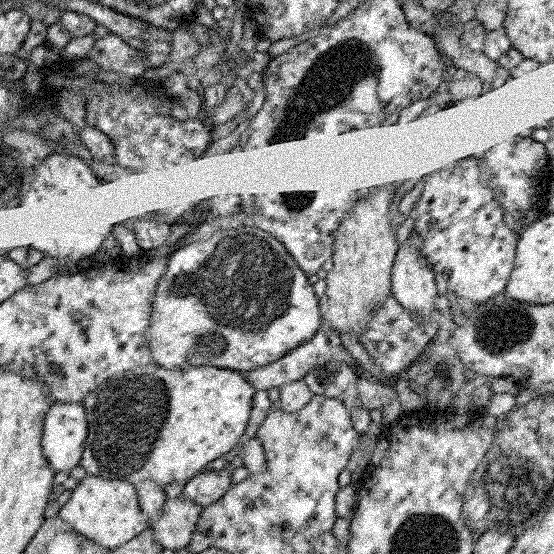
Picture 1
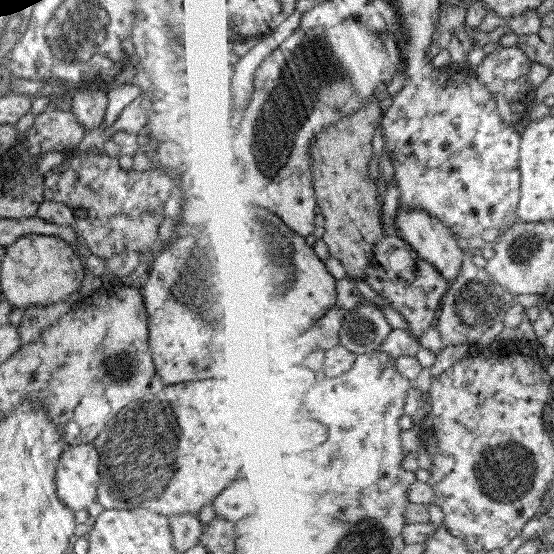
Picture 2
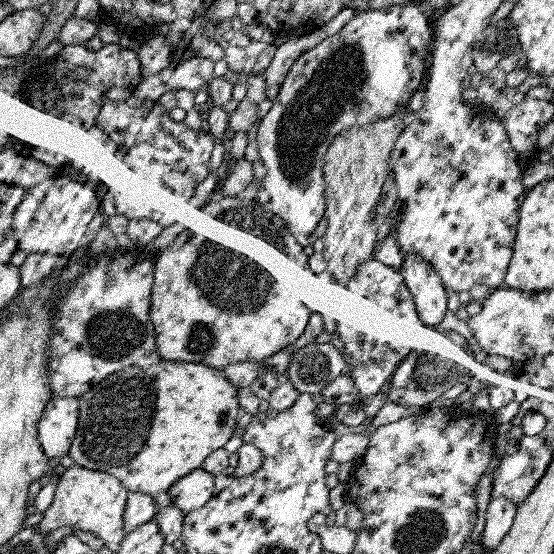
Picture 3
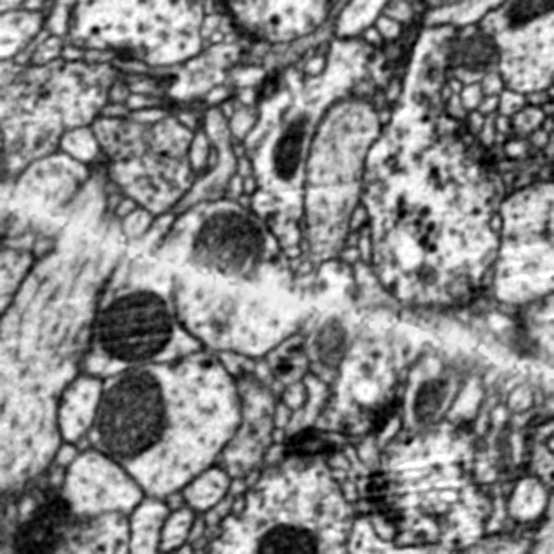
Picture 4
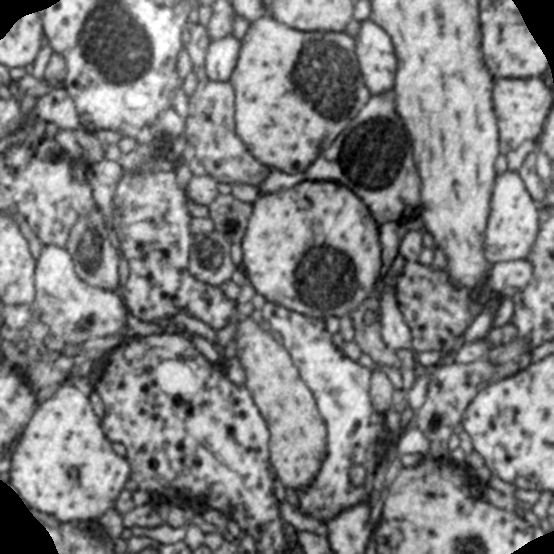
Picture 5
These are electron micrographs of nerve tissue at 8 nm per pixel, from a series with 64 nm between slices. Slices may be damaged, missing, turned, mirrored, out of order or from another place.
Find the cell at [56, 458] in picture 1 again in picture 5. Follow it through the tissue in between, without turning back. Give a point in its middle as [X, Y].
[371, 49]

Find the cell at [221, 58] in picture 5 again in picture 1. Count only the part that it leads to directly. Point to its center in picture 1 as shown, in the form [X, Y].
[206, 488]

